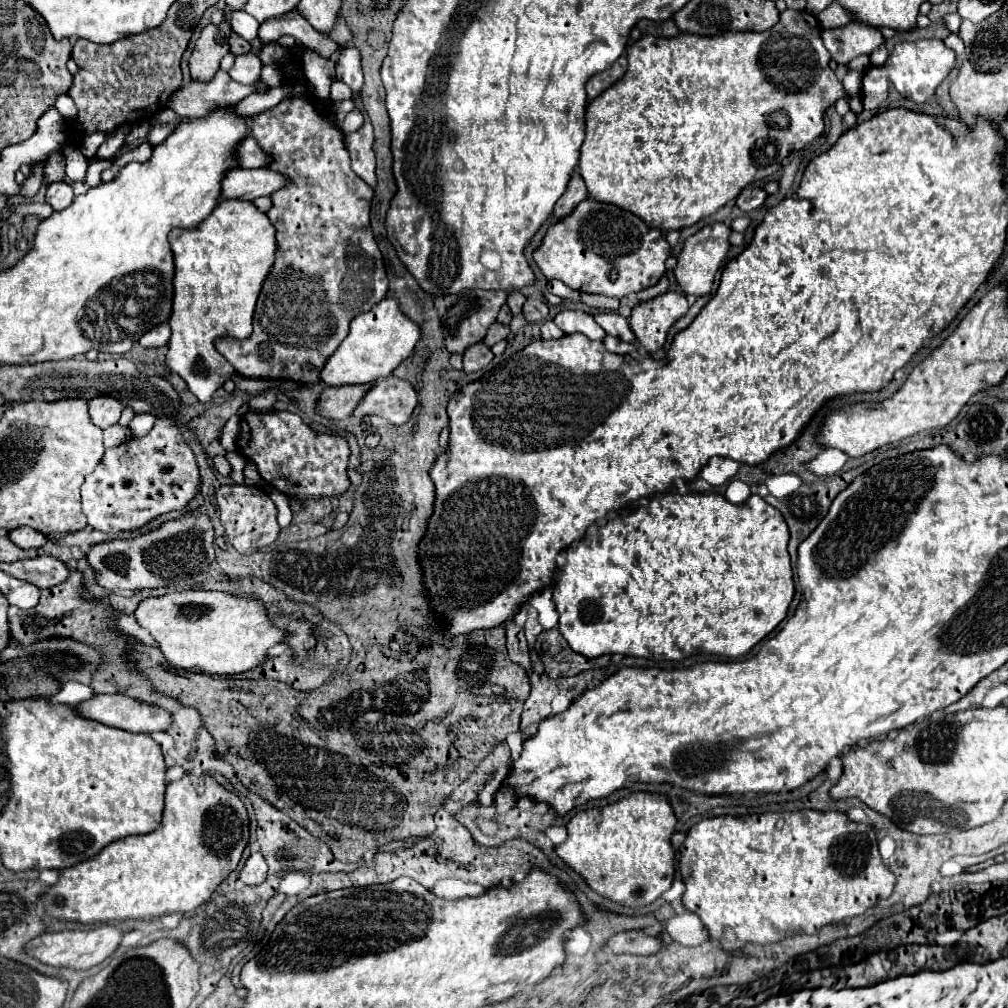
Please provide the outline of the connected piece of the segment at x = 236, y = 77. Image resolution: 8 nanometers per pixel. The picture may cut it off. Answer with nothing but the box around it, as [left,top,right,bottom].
[229,37,269,93]

